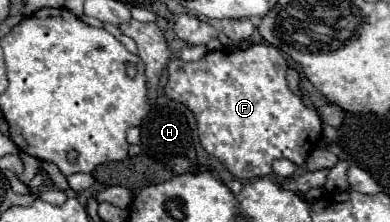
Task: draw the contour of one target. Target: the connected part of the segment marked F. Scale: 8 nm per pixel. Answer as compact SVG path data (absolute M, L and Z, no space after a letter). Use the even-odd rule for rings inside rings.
M252 45L248 49L238 49L234 53L212 51L204 59L192 63L174 57L168 63L166 95L174 101L184 103L196 115L200 143L210 155L220 159L234 177L264 177L272 173L272 161L280 157L286 157L296 165L304 165L306 153L314 149L322 133L322 119L318 111L308 107L298 95L294 95L288 89L286 71L286 57L272 45Z

